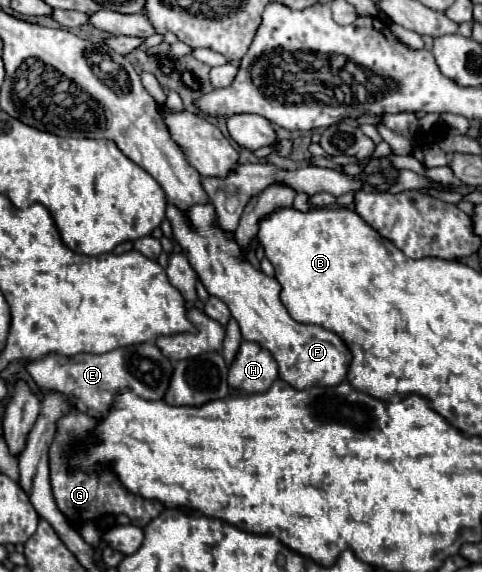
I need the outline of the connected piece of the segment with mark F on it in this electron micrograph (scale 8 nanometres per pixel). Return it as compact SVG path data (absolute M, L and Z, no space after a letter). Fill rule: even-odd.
M167 203L167 219L171 221L173 239L181 245L207 293L221 299L229 307L245 341L253 341L273 355L279 365L279 379L299 389L311 385L339 385L345 379L351 361L351 353L345 343L335 333L317 325L297 323L289 315L279 299L281 285L277 279L257 271L243 257L233 233L227 233L219 227L215 207L211 203L191 205L189 209L179 209Z

